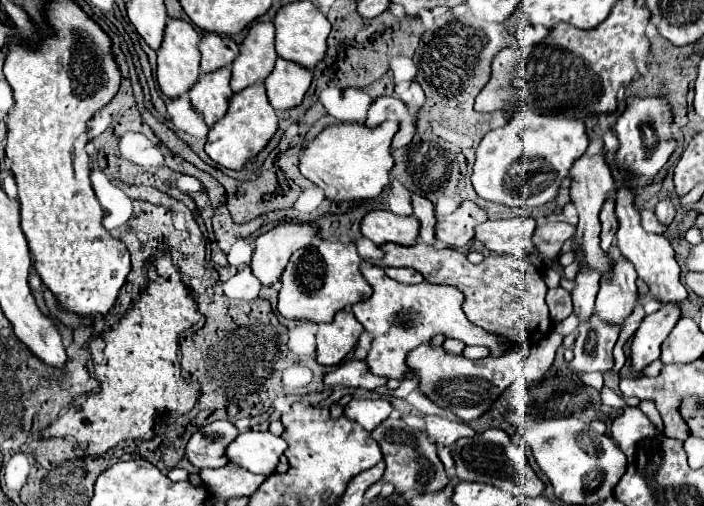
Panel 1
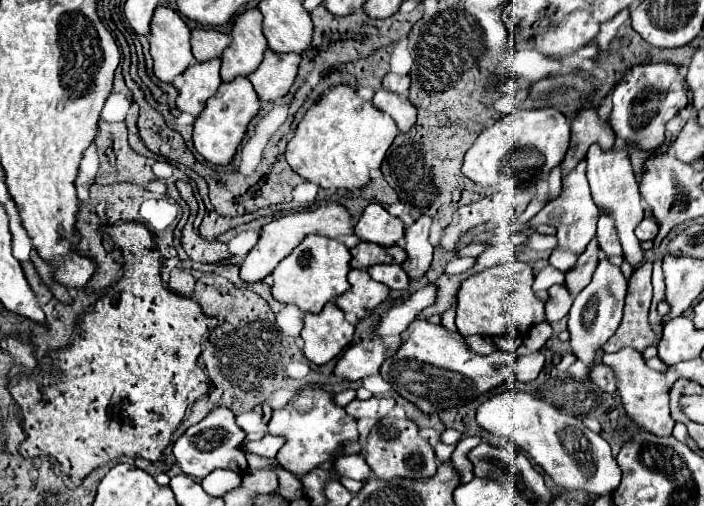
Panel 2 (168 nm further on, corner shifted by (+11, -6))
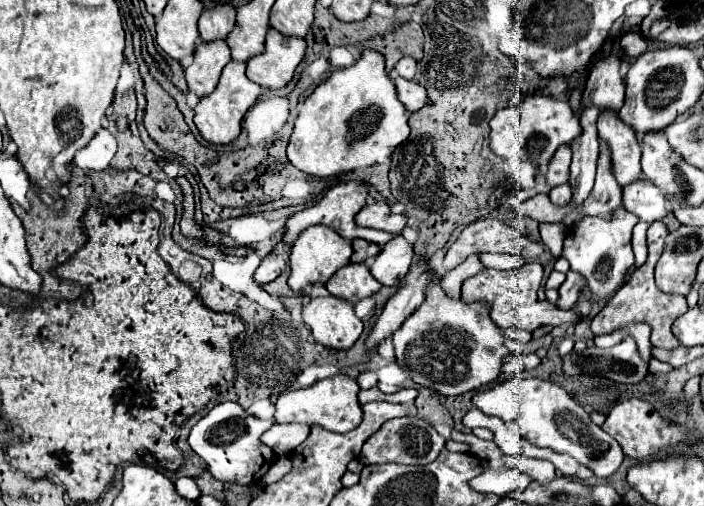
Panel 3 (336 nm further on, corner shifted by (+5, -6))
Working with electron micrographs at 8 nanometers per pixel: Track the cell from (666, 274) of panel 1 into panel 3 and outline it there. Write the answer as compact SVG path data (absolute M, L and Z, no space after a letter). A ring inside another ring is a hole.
M602 111L598 117L598 137L608 145L612 159L612 173L620 187L626 187L642 179L640 147L636 133L626 127L618 115Z

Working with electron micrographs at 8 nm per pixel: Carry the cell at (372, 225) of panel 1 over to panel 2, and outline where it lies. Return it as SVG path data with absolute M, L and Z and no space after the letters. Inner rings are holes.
M370 203L364 209L354 231L362 241L390 247L404 237L404 223L402 219L392 217L380 203Z

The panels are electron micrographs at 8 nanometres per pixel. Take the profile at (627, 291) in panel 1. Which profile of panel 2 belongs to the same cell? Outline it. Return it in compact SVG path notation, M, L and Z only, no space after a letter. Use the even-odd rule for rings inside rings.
M600 211L600 221L598 221L598 243L600 249L610 255L610 261L614 265L620 265L624 261L622 251L620 251L620 239L616 235L616 227L612 227L612 219Z

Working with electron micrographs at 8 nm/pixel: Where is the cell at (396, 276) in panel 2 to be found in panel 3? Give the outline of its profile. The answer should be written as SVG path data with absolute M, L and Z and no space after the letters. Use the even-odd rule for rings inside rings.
M398 235L382 247L374 261L370 261L370 273L386 287L400 287L412 265L412 257L412 245L408 245L404 237Z

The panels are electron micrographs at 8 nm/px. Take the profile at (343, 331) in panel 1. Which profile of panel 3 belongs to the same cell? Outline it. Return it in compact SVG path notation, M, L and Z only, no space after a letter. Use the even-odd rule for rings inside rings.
M332 295L310 299L308 305L304 305L304 309L302 309L302 321L312 329L314 343L318 347L326 347L326 349L334 349L334 351L350 349L362 333L362 321L356 317L354 307L350 303L346 303L344 299L338 299Z

